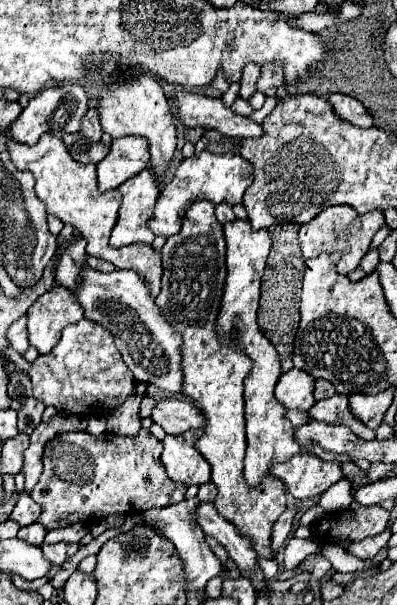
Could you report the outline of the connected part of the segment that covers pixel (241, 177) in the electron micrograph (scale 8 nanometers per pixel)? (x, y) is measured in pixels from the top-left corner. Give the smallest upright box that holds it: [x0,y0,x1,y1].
[148,150,254,236]

